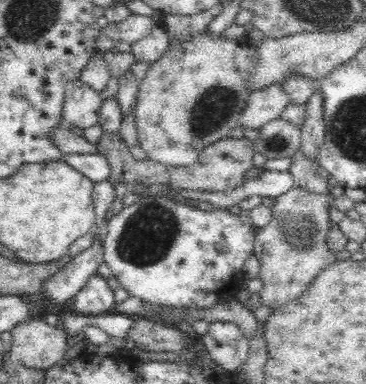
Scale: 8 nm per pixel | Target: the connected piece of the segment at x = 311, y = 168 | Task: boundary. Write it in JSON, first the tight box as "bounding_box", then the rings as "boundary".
{"bounding_box":[288,151,331,195],"boundary":[[[298,151],[292,155],[292,162],[288,171],[291,172],[296,185],[306,189],[309,193],[329,195],[331,187],[328,185],[327,179],[319,174],[318,169],[319,164]]]}

